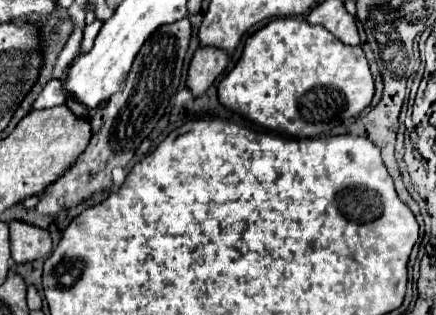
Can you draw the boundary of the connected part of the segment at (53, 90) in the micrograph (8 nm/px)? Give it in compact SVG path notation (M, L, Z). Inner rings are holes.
M50 80L40 96L34 100L30 110L44 110L44 108L52 108L52 106L60 106L64 102L64 94L62 94L62 84L58 80Z

